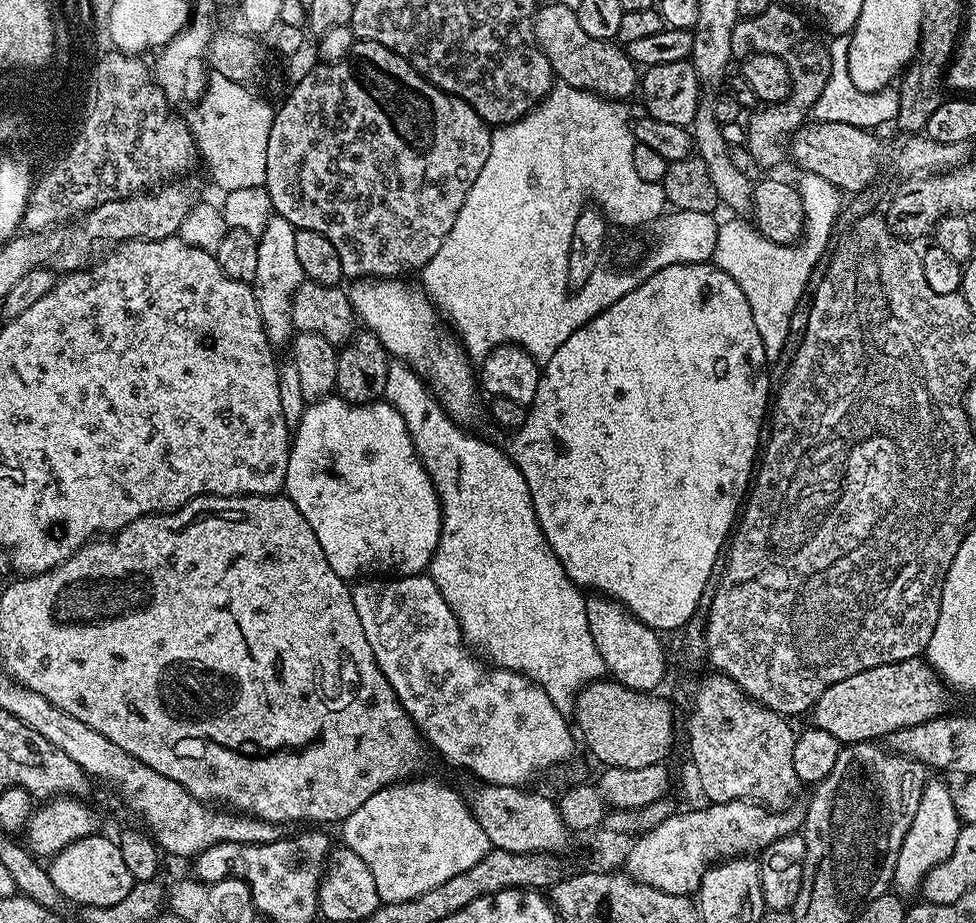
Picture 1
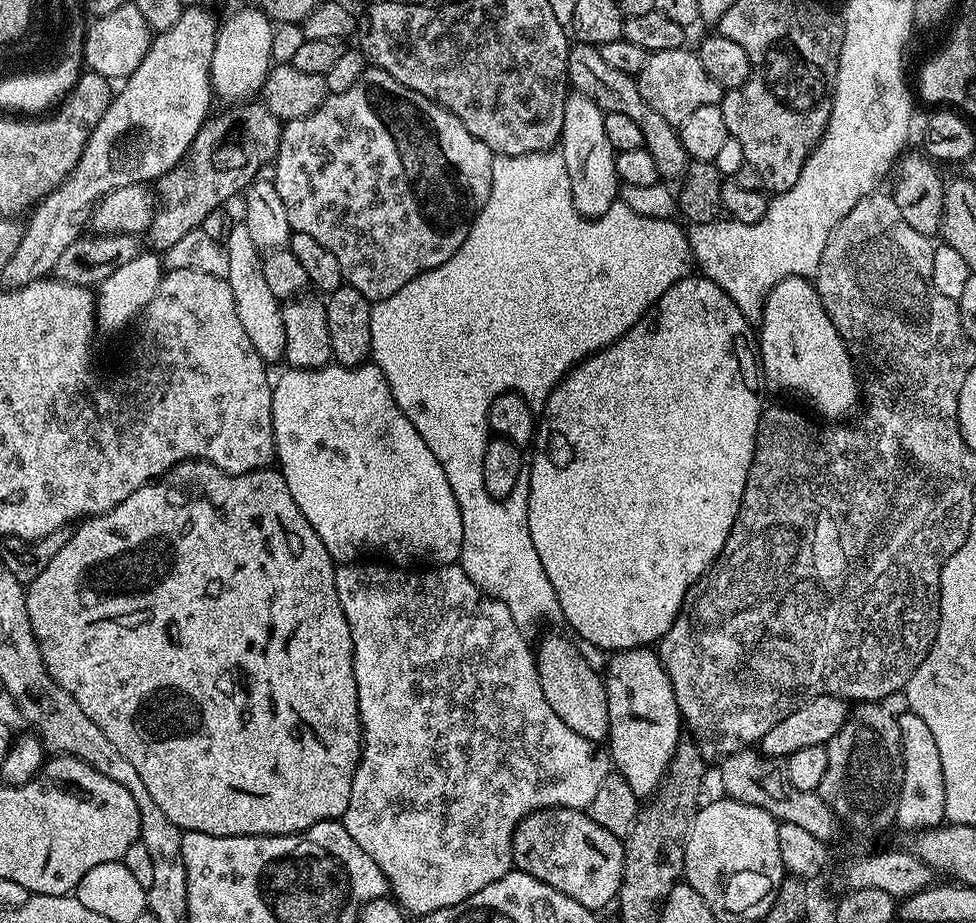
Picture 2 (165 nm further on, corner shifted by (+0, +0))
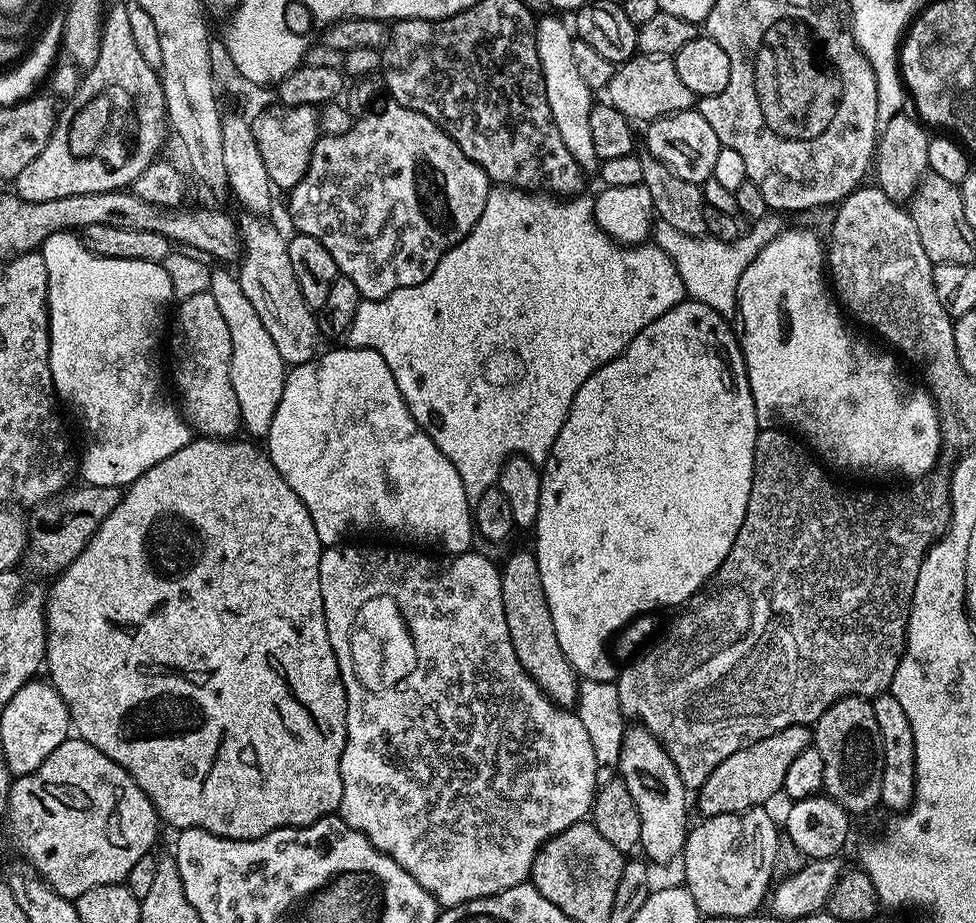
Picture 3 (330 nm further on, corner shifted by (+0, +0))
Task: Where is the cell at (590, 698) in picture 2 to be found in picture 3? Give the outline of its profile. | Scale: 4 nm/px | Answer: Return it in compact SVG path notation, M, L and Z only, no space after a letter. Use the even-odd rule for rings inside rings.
M535 551L512 552L508 561L500 568L500 585L502 586L502 606L506 610L506 626L510 630L510 642L514 642L514 654L518 654L518 662L522 662L522 670L534 678L534 682L560 708L575 709L581 677L576 675L574 666L562 654L562 646L558 646L558 638L554 634L554 618L550 618L550 606L546 602L546 590L542 590L542 578L538 574L538 562Z

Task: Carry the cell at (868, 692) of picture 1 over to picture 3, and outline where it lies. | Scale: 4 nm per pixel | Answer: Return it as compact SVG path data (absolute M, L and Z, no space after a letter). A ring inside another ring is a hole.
M795 724L730 754L730 758L726 758L726 762L722 762L722 766L718 766L695 793L694 804L700 807L699 815L734 814L767 805L771 796L781 795L786 782L786 769L794 763L794 758L813 744L813 729L806 724Z

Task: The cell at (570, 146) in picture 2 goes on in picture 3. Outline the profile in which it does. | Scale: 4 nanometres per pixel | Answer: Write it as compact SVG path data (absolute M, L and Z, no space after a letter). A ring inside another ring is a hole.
M559 15L540 16L536 21L536 45L538 46L538 60L540 69L544 75L544 89L546 90L546 102L550 102L550 114L554 118L554 126L558 126L558 134L562 137L562 142L566 142L566 150L578 162L578 166L584 169L585 173L592 174L597 171L600 159L598 154L594 154L594 141L590 135L590 110L594 103L594 93L590 86L586 86L586 81L581 78L574 63L574 39L573 29L564 20L559 20Z

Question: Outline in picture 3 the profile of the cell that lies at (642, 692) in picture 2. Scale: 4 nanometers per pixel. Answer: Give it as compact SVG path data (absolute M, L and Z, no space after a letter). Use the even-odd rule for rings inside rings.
M632 726L625 731L618 776L624 781L626 790L630 790L634 806L638 806L638 818L642 818L639 851L645 852L643 855L653 865L668 864L675 856L677 859L683 853L690 831L690 792L678 774L678 766L674 766L670 754L650 730Z

